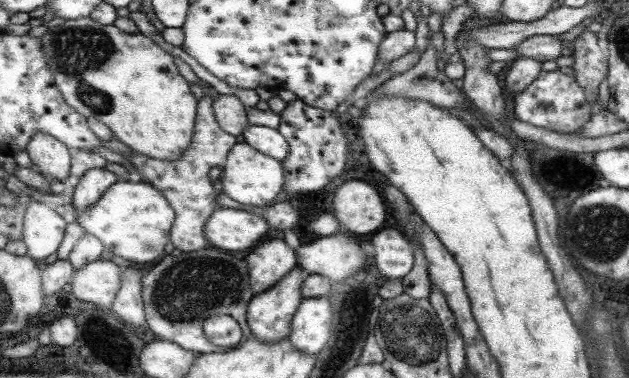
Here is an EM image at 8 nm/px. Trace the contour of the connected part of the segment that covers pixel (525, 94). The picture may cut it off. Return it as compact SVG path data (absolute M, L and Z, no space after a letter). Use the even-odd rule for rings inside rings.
M541 70L539 77L515 95L514 100L517 119L561 134L579 132L579 128L583 128L592 117L592 104L587 99L585 89L577 83L575 77L563 74L559 70Z

